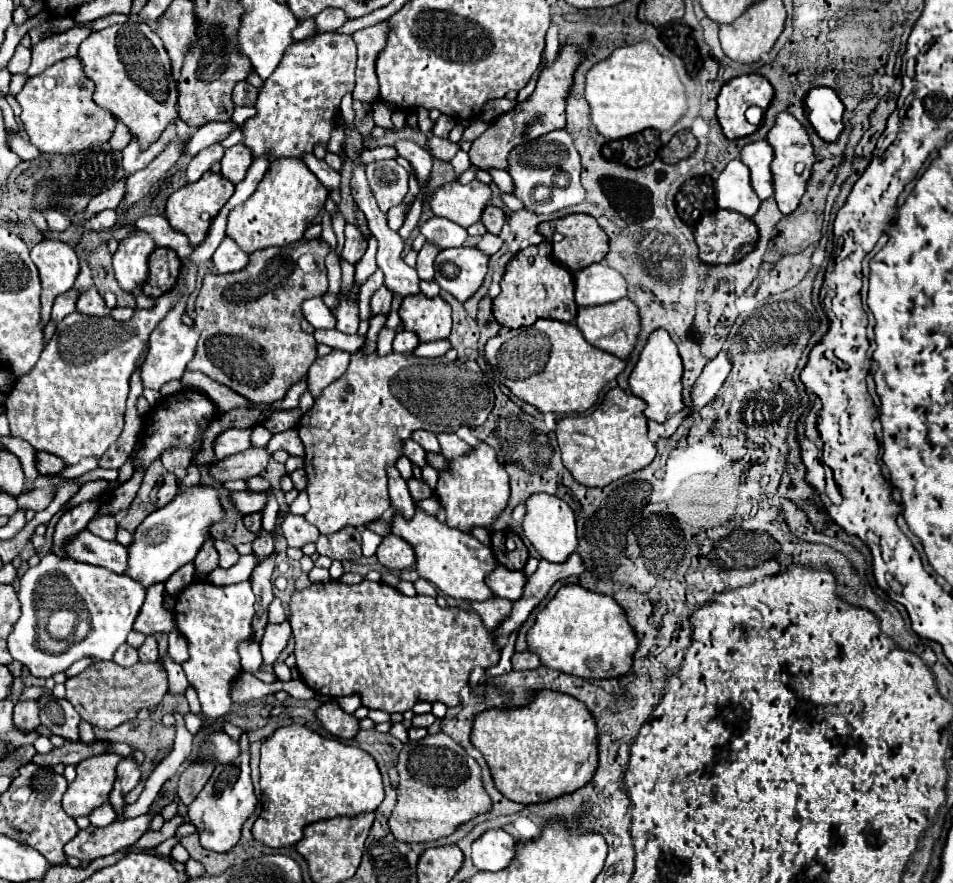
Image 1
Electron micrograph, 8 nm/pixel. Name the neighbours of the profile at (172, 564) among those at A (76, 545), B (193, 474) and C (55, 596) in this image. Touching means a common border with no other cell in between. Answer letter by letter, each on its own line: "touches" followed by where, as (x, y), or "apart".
A: touches (127, 559)
B: touches (189, 487)
C: touches (136, 581)

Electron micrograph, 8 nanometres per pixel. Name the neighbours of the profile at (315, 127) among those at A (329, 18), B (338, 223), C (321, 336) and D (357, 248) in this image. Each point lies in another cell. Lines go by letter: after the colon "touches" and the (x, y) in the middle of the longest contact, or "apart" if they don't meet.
A: touches (326, 31)
B: apart
C: apart
D: apart

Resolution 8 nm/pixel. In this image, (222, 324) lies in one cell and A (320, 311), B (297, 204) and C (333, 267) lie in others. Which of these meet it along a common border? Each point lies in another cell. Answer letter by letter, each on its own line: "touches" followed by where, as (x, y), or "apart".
A: touches (303, 301)
B: touches (275, 246)
C: touches (326, 271)

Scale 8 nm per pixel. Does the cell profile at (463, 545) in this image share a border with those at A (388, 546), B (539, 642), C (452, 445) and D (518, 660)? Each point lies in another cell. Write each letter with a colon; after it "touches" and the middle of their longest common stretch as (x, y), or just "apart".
A: touches (409, 543)
B: apart
C: apart
D: apart

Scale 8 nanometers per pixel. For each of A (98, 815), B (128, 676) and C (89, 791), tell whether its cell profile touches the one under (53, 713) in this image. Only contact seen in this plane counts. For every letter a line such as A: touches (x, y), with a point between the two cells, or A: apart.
A: apart
B: touches (74, 708)
C: apart

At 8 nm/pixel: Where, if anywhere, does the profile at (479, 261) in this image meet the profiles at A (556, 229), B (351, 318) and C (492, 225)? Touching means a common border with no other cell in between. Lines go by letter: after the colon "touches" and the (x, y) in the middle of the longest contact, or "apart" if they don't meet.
A: apart
B: apart
C: apart

